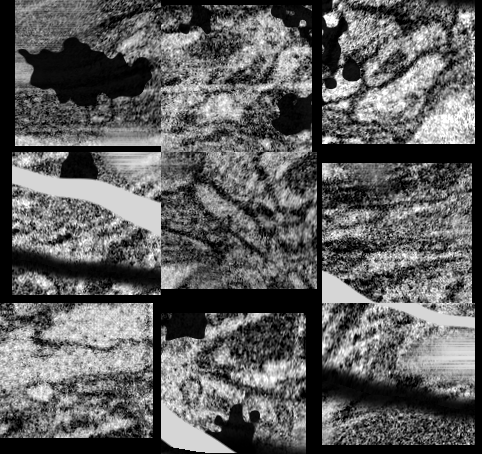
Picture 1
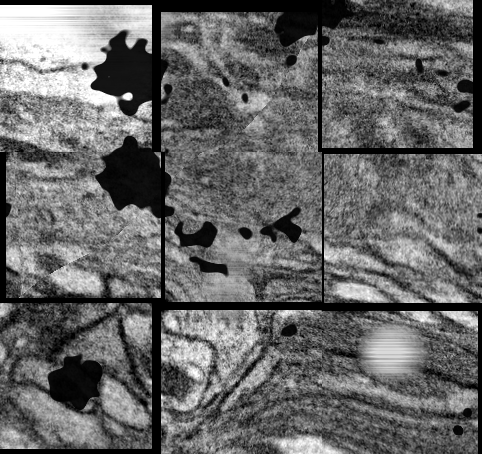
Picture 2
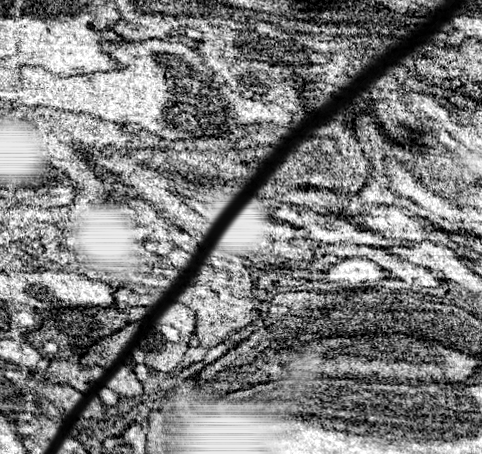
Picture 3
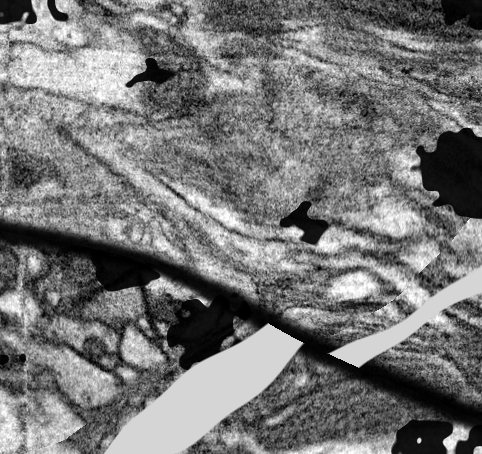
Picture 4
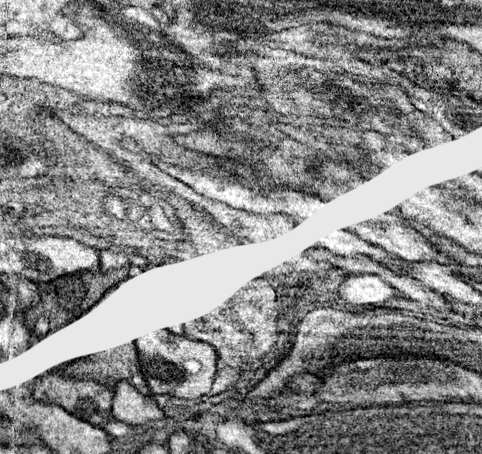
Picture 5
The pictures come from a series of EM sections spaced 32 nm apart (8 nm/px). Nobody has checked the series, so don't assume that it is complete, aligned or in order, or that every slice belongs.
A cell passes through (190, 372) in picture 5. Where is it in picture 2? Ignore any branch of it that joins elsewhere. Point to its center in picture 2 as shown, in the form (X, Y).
(177, 375)

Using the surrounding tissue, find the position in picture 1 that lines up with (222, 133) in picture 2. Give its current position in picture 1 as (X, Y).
(254, 141)

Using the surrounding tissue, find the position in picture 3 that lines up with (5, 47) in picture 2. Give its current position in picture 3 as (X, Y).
(26, 51)

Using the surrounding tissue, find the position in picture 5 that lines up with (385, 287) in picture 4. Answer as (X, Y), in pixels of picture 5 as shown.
(401, 295)

